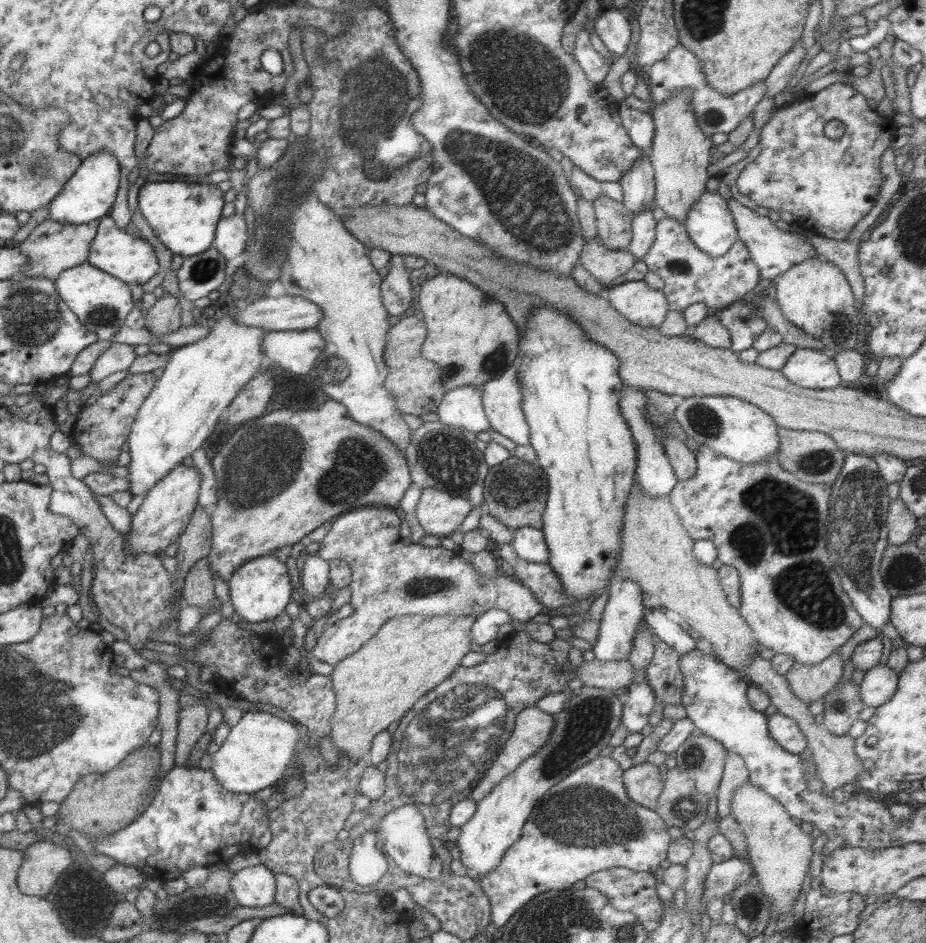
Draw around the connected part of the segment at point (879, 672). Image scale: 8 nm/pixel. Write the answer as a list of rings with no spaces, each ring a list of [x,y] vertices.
[[[877,663],[865,671],[859,687],[860,699],[864,706],[881,706],[892,698],[897,688],[897,676],[889,665]]]

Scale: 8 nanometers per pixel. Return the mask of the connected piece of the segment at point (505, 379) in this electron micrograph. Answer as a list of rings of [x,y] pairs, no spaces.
[[[517,359],[503,374],[481,385],[482,408],[493,431],[516,446],[528,445],[528,425],[521,410]]]

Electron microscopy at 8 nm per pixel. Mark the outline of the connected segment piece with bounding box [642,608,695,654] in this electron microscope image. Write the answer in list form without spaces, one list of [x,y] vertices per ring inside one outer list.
[[[648,608],[642,619],[650,626],[652,634],[679,654],[695,649],[693,634],[683,625],[673,623],[665,616],[665,613]]]

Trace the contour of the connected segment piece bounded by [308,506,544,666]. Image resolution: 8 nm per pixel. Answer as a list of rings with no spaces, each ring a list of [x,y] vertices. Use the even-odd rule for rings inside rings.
[[[359,506],[334,517],[331,530],[321,540],[319,556],[323,560],[344,560],[351,571],[349,604],[353,612],[344,619],[332,620],[318,631],[315,646],[308,653],[321,662],[337,664],[348,657],[376,634],[377,629],[389,618],[403,615],[420,614],[428,616],[455,613],[456,615],[475,615],[476,618],[490,608],[504,610],[513,618],[514,624],[528,622],[538,613],[544,612],[544,606],[537,597],[522,583],[498,571],[492,578],[484,578],[472,565],[461,560],[458,548],[448,551],[440,546],[427,548],[419,544],[409,544],[399,537],[399,524],[403,517],[396,510],[387,506]]]

